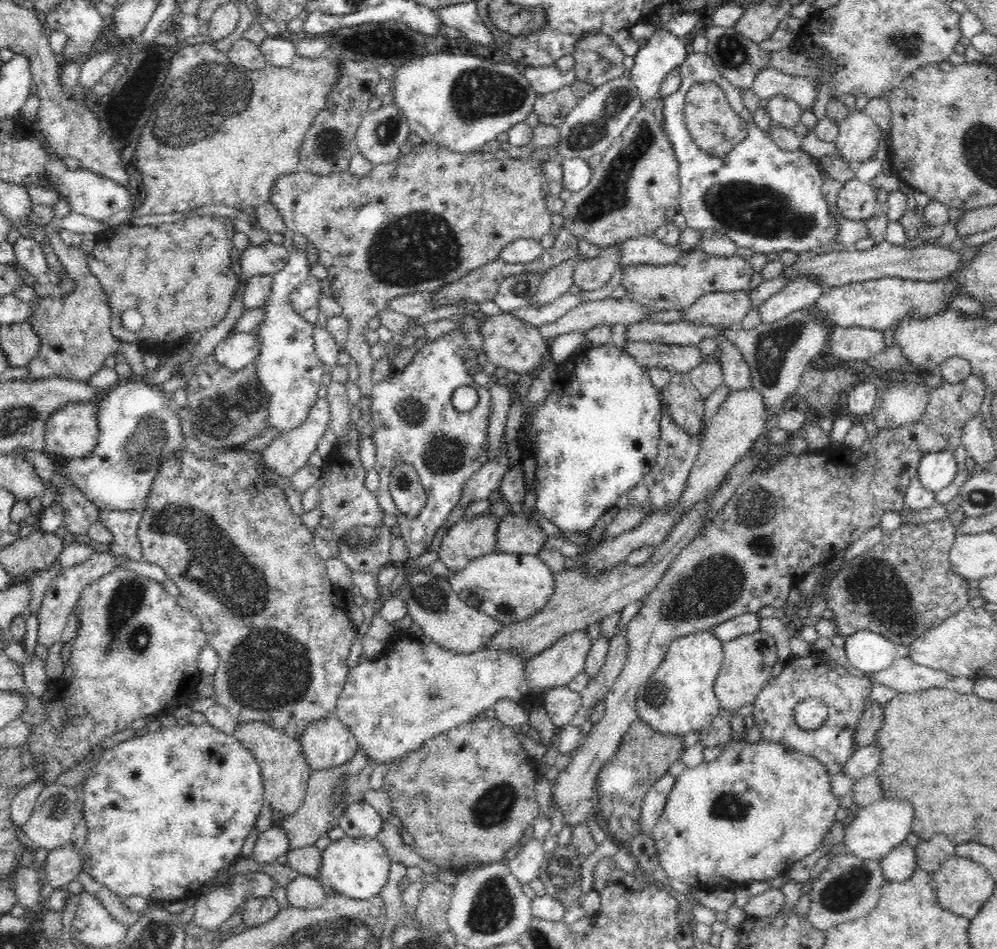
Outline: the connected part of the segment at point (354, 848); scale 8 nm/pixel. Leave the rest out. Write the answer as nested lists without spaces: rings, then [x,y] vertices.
[[[346,835],[324,848],[318,876],[322,884],[330,885],[340,895],[356,900],[369,900],[382,892],[387,884],[391,864],[388,852],[377,838],[351,838]]]

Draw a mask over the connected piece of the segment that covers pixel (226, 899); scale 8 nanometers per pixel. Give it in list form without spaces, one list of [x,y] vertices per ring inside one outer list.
[[[262,872],[237,875],[230,887],[199,896],[191,922],[199,928],[215,931],[232,915],[243,914],[248,898],[270,898],[275,884],[270,875]]]

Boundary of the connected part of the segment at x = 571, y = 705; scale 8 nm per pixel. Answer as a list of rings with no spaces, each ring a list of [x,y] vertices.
[[[566,686],[548,689],[542,697],[542,706],[556,727],[570,723],[581,702],[581,693],[576,693]]]

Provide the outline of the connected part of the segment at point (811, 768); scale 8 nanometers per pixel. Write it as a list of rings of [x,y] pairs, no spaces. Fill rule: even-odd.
[[[746,738],[734,745],[727,745],[716,760],[703,762],[694,768],[685,769],[676,777],[674,786],[668,795],[664,810],[653,828],[652,838],[656,842],[656,850],[660,857],[660,865],[671,879],[686,883],[689,887],[700,888],[702,886],[722,887],[722,880],[728,884],[739,884],[743,886],[751,881],[766,881],[786,874],[795,862],[802,860],[812,854],[820,846],[824,845],[826,834],[837,827],[835,814],[840,807],[840,798],[836,798],[830,792],[830,779],[828,769],[815,758],[803,752],[786,748],[781,742],[759,741],[748,743]]]

